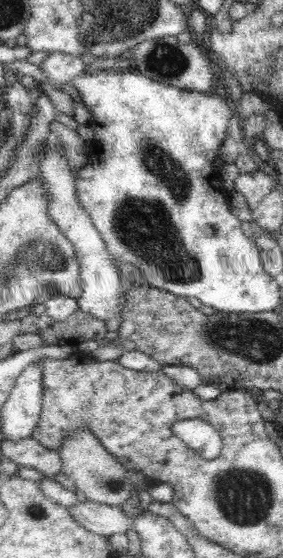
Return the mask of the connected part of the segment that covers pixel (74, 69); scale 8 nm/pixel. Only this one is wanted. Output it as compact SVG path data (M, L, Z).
M50 52L48 58L39 65L39 68L48 81L43 85L44 88L61 91L62 85L70 83L74 76L84 73L86 65L80 57L60 52Z

